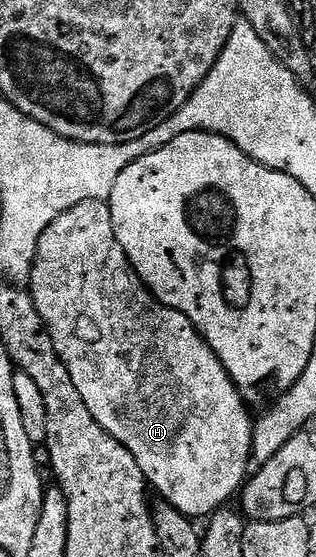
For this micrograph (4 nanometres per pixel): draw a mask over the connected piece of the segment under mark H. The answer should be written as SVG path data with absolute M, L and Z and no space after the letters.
M92 199L80 203L67 209L67 213L55 217L51 225L47 225L47 229L39 237L35 265L27 287L39 309L39 317L43 317L45 328L49 330L49 336L63 365L67 365L67 373L71 373L71 381L75 381L75 389L79 389L79 397L83 397L83 405L91 409L91 417L99 421L101 428L111 437L115 437L115 441L123 444L131 453L131 457L135 457L139 469L145 475L146 484L154 492L157 490L161 494L158 496L164 502L175 505L179 513L190 517L198 517L197 515L209 517L219 508L226 506L231 500L229 498L233 494L234 498L242 490L251 471L254 416L249 416L251 411L241 395L241 390L233 384L227 369L223 369L219 357L215 357L215 353L205 344L203 337L191 325L191 321L183 317L183 313L165 307L159 300L154 299L141 278L137 276L135 269L129 263L127 253L123 253L123 245L119 245L119 237L115 237L115 225L111 221L108 202Z

